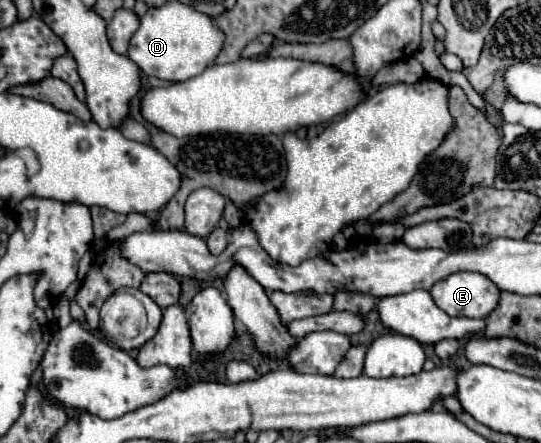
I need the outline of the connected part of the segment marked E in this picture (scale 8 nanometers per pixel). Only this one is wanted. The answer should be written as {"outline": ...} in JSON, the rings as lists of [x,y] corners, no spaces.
{"outline":[[[453,273],[437,281],[429,293],[447,315],[471,319],[485,319],[499,299],[499,287],[481,273]]]}

